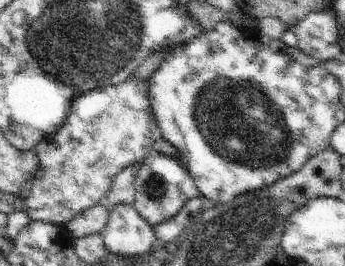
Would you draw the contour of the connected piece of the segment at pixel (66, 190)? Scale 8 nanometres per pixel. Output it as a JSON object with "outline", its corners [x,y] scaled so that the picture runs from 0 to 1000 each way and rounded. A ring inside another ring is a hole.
{"outline":[[[383,282],[359,312],[304,320],[229,357],[209,383],[186,474],[162,485],[157,508],[90,545],[93,575],[110,590],[110,643],[84,692],[84,729],[58,771],[81,797],[90,827],[191,850],[226,801],[296,763],[319,726],[336,658],[371,620],[409,609],[443,564],[441,541],[464,511],[470,496],[441,425],[423,305],[400,305]]]}

